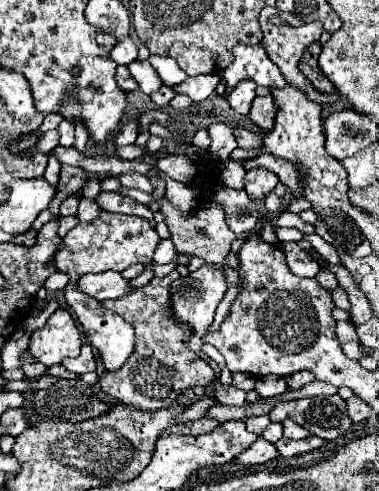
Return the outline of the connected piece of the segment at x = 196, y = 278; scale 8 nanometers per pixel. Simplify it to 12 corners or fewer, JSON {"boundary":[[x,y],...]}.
{"boundary":[[202,266],[170,288],[174,318],[202,336],[228,290],[224,270]]}

